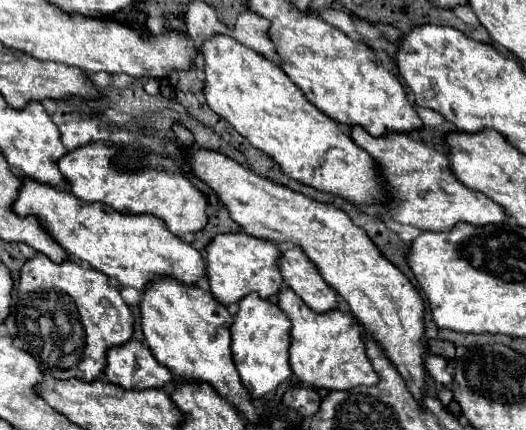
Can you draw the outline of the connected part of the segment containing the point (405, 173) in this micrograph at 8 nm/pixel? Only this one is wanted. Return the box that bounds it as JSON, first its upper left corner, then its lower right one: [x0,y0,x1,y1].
[351,127,505,231]

